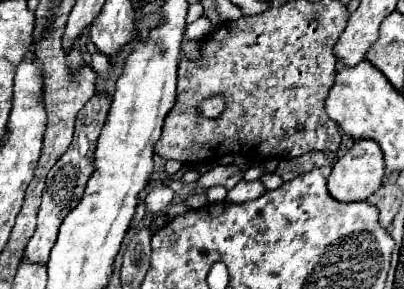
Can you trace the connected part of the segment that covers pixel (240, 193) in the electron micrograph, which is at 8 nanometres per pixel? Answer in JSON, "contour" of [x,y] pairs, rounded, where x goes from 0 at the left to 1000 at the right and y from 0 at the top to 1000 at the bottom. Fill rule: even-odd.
{"contour":[[[594,626],[579,654],[564,661],[559,675],[559,696],[564,702],[604,702],[604,696],[624,696],[624,689],[639,689],[658,668],[649,626]]]}

